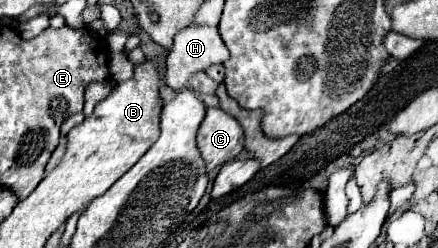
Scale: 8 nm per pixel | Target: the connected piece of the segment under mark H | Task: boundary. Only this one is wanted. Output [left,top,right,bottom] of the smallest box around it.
[165,25,229,89]

